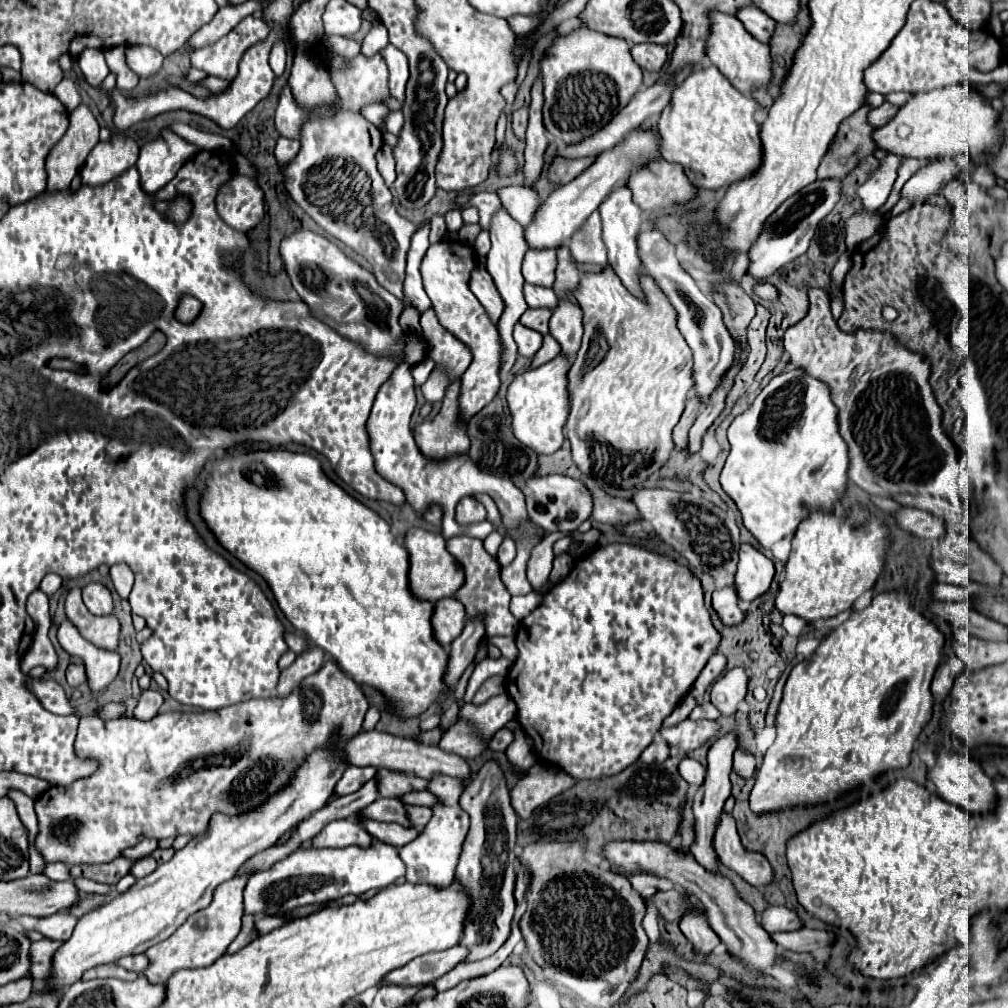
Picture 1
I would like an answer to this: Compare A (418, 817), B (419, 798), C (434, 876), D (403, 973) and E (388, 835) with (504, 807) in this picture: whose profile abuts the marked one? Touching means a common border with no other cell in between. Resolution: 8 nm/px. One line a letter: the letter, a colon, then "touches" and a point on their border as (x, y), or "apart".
A: apart
B: apart
C: touches (466, 833)
D: touches (466, 948)
E: apart

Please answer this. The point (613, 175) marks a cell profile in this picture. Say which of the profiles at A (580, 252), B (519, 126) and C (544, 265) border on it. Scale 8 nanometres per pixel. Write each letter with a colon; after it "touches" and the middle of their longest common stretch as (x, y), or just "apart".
A: touches (580, 228)
B: apart
C: touches (542, 249)

